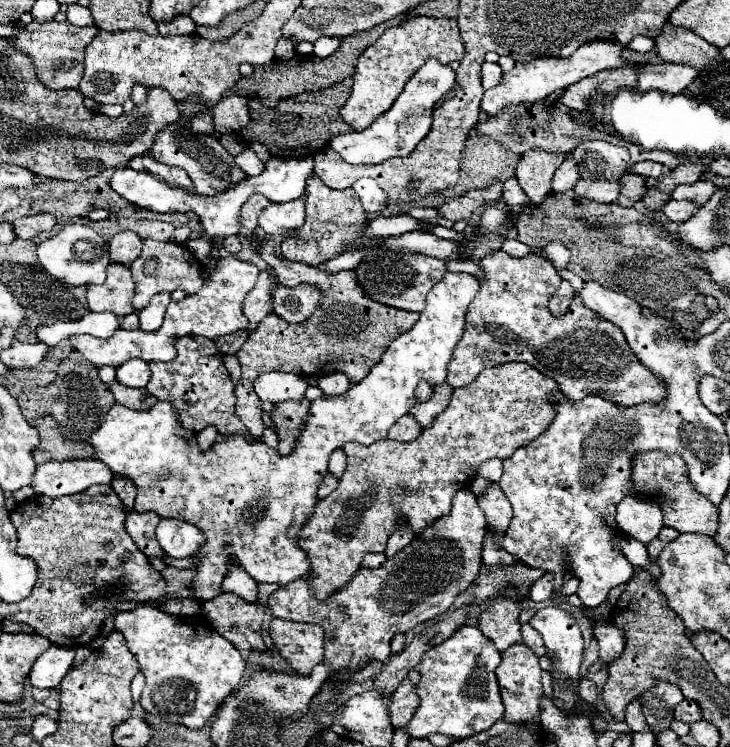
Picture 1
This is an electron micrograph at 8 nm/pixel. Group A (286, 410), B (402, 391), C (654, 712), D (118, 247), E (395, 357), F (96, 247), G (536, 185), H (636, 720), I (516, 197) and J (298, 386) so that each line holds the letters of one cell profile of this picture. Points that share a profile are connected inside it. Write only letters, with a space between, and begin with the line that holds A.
A
B E
C
D
F
G
H
I
J

